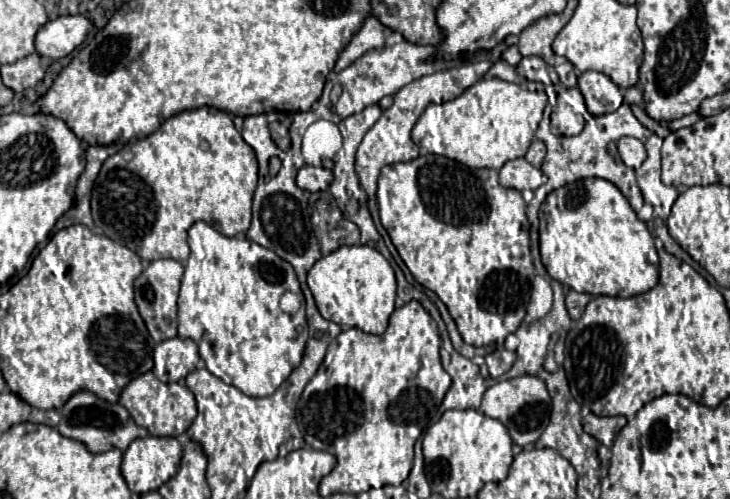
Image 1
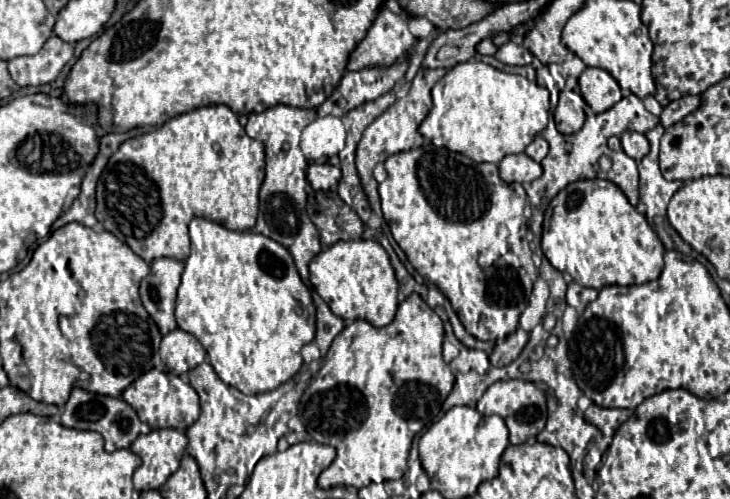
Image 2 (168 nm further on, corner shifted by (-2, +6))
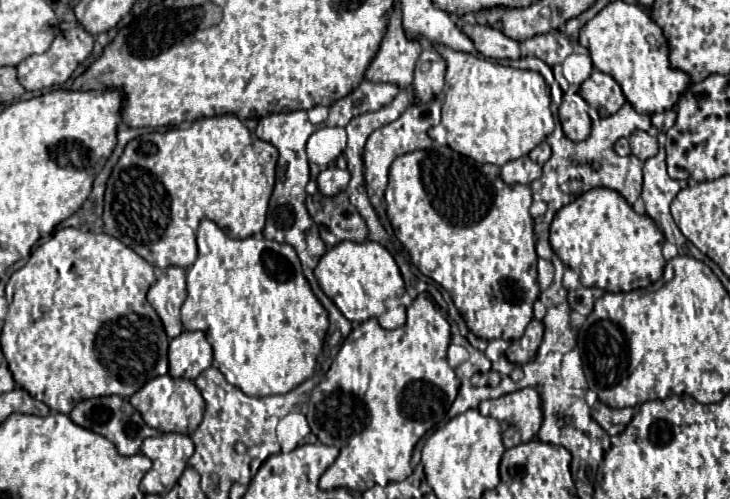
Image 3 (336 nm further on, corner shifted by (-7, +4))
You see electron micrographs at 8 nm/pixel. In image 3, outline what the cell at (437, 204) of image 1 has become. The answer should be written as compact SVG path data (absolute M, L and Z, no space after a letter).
M448 146L402 154L390 166L386 212L396 238L410 254L412 264L450 292L470 332L484 340L516 340L532 320L532 304L538 300L540 288L530 204L530 186L508 186L502 182L498 166L478 164Z

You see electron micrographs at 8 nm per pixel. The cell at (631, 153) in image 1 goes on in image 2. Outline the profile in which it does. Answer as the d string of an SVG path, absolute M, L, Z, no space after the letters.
M623 132L621 134L621 144L623 144L623 152L627 156L631 156L633 160L641 160L645 154L649 154L649 140L645 138L645 134L639 132Z

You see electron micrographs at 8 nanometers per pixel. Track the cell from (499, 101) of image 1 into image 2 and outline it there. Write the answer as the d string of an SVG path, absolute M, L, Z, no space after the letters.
M461 62L455 64L432 88L433 106L425 120L419 126L421 135L437 148L447 148L451 152L465 154L473 162L493 162L509 154L521 154L537 134L547 126L549 118L549 90L535 82L529 82L525 76L501 72L485 62Z

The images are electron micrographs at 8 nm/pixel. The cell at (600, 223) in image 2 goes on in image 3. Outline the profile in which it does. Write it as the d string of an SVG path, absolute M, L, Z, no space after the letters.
M592 188L572 200L570 204L562 206L550 226L550 246L564 262L566 268L574 270L580 276L584 286L596 286L606 292L630 292L636 288L646 288L654 284L664 272L664 256L662 256L664 234L656 228L650 216L634 212L634 208L610 188Z

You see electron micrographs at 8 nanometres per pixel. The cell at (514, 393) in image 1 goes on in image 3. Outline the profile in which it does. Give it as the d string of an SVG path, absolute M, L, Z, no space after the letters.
M522 388L494 400L484 400L478 410L482 416L492 416L500 422L506 448L530 442L544 422L542 400L534 388Z

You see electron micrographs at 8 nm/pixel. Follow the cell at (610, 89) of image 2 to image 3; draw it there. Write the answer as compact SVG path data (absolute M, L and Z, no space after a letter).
M594 70L584 80L584 84L580 86L580 94L592 108L598 110L600 116L610 116L618 112L620 106L626 102L620 84L610 74L604 74L600 70Z

